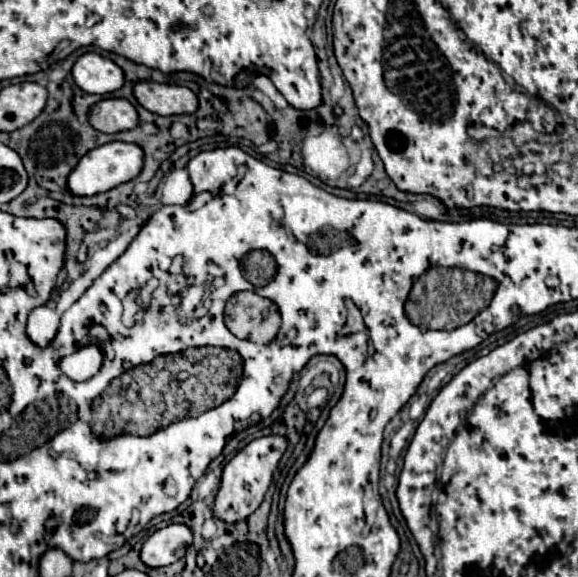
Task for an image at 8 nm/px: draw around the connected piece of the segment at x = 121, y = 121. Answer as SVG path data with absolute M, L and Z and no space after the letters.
M102 99L88 111L90 125L102 133L128 131L138 125L138 113L126 99Z

